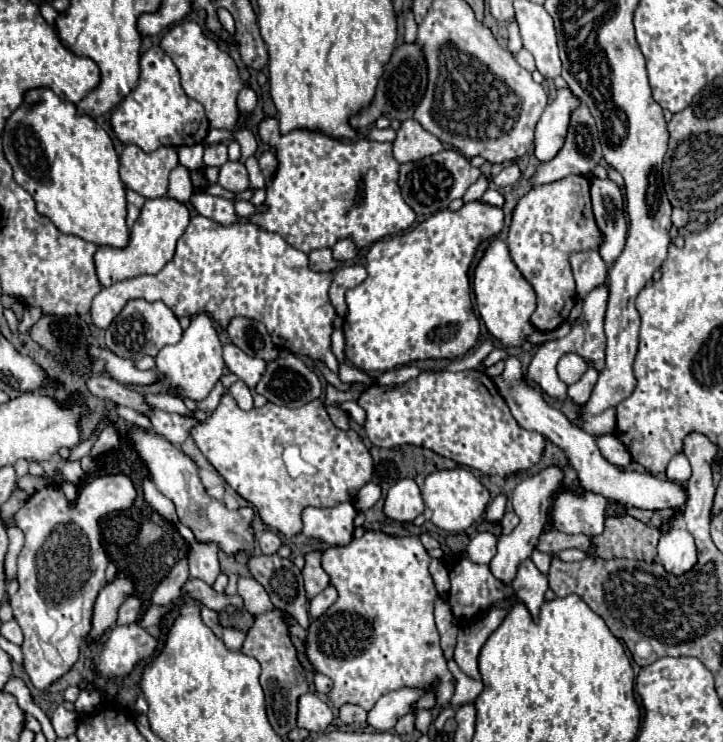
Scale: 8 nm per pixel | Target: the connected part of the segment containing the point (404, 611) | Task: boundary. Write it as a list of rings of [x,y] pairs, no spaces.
[[[367,530],[349,546],[331,546],[323,552],[321,566],[331,576],[339,598],[321,618],[311,622],[307,634],[307,656],[317,672],[333,680],[329,700],[335,708],[341,708],[343,704],[357,704],[371,710],[375,702],[391,690],[399,690],[403,686],[429,688],[437,678],[441,680],[437,686],[437,702],[445,702],[447,706],[451,700],[453,676],[447,670],[447,660],[443,658],[437,626],[433,622],[437,590],[429,574],[429,562],[431,556],[417,536],[393,538],[375,530]]]

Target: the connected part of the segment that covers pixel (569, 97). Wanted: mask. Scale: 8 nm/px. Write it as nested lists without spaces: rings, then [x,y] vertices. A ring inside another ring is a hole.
[[[569,88],[557,90],[557,98],[545,108],[535,128],[535,158],[539,162],[549,162],[561,150],[571,112],[577,106],[579,98]]]

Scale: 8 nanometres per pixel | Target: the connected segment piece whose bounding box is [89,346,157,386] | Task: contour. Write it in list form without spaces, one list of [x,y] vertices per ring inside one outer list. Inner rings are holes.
[[[91,346],[89,354],[93,356],[93,360],[103,360],[105,362],[105,372],[111,378],[119,380],[119,382],[131,382],[131,384],[145,386],[145,384],[153,384],[157,380],[157,372],[155,370],[141,372],[141,370],[135,368],[135,364],[131,360],[119,358],[119,356],[115,356],[109,350],[101,350],[97,346]]]

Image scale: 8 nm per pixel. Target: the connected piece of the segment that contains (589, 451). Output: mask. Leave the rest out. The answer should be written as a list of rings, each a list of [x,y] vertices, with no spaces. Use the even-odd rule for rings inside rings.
[[[509,356],[503,374],[495,378],[495,384],[501,392],[501,396],[505,398],[507,406],[511,408],[513,418],[525,430],[537,430],[539,434],[543,434],[547,440],[551,440],[555,446],[559,446],[567,454],[571,466],[577,472],[577,478],[579,478],[579,484],[581,484],[583,490],[591,490],[593,494],[599,494],[599,496],[603,496],[611,502],[641,508],[641,510],[667,510],[667,508],[681,510],[687,504],[687,492],[681,484],[671,482],[671,480],[659,480],[657,476],[653,476],[649,472],[641,474],[641,472],[635,472],[635,470],[625,470],[625,468],[619,468],[619,466],[607,462],[601,456],[601,452],[595,444],[595,438],[591,434],[583,432],[579,426],[573,426],[565,418],[563,412],[545,404],[541,394],[535,392],[525,380],[521,380],[521,374],[523,374],[523,370],[521,370],[519,358]]]

